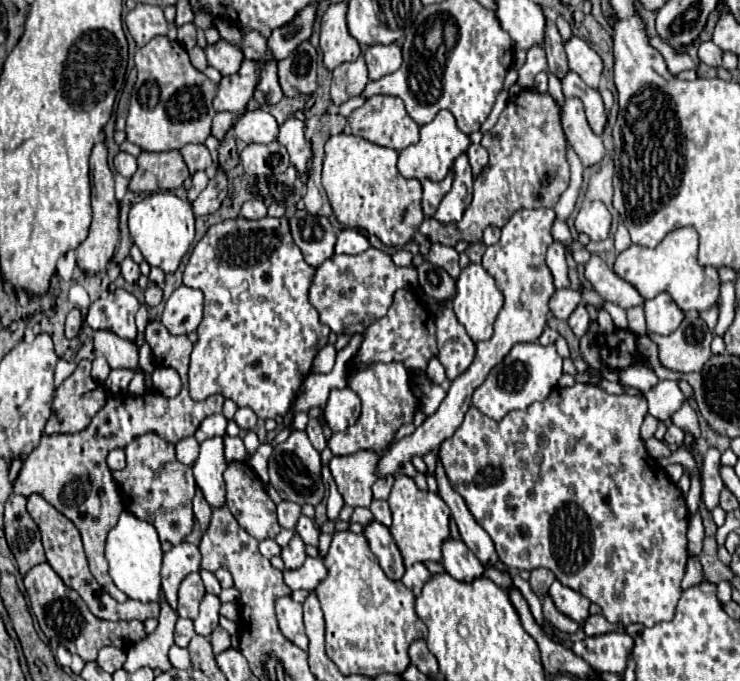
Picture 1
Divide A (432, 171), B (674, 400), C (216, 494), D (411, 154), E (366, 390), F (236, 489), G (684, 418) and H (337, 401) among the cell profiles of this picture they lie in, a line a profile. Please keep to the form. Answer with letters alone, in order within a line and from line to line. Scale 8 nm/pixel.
A D
B
C
E
F
G
H

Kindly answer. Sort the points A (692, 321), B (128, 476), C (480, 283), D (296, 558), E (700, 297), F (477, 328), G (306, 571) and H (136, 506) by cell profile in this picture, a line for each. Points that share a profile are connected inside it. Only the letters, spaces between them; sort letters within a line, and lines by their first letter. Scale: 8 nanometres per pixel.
A
B H
C F
D
E
G

